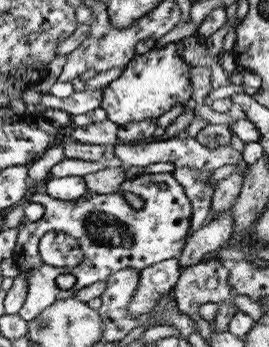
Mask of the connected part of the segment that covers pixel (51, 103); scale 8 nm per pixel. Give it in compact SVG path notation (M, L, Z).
M104 88L95 89L95 91L87 89L86 91L75 92L66 98L40 93L41 106L44 109L62 110L68 112L70 117L93 113L102 105L102 99L104 99Z

